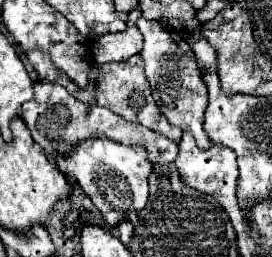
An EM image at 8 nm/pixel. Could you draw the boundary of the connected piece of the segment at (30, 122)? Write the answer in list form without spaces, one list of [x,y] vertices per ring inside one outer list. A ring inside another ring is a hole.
[[[37,82],[35,84],[35,96],[33,96],[31,102],[23,104],[21,118],[27,124],[33,140],[41,146],[41,150],[49,158],[55,158],[55,156],[67,158],[71,154],[71,150],[81,144],[81,140],[87,140],[91,136],[107,136],[109,140],[115,140],[119,144],[141,146],[141,148],[147,150],[151,164],[170,164],[179,152],[178,145],[167,140],[165,136],[161,136],[161,134],[157,134],[157,132],[153,132],[153,130],[149,130],[141,124],[127,122],[107,108],[89,106],[85,102],[79,102],[59,84]]]

